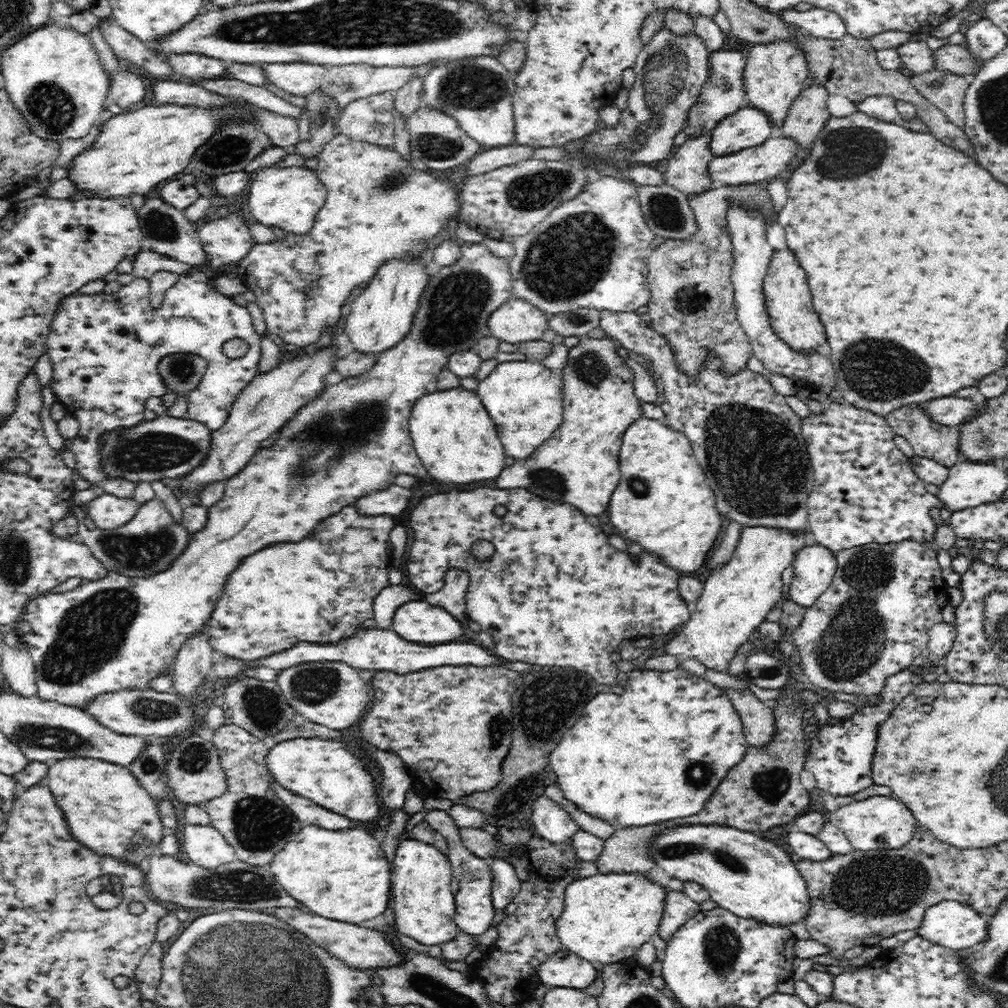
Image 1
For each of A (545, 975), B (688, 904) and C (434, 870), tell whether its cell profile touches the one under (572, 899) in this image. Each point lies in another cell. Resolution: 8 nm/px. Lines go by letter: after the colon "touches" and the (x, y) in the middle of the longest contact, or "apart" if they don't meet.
A: touches (582, 957)
B: touches (662, 910)
C: apart

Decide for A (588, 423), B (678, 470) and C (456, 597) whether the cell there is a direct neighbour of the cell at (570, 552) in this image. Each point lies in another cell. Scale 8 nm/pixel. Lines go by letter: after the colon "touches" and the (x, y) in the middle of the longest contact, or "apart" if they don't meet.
A: touches (556, 501)
B: touches (660, 559)
C: touches (466, 590)

